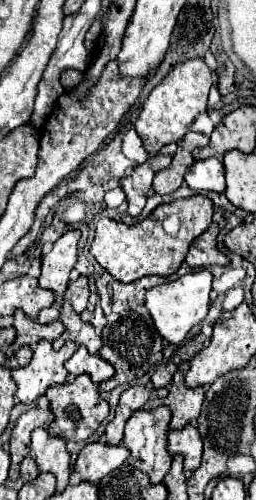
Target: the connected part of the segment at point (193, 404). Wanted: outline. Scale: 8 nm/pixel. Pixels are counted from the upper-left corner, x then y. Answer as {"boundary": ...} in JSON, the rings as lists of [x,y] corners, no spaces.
{"boundary":[[[182,362],[172,378],[170,384],[170,392],[166,398],[162,400],[150,400],[146,404],[146,408],[154,408],[154,406],[168,406],[172,412],[172,420],[170,420],[170,428],[172,430],[180,430],[186,424],[194,422],[200,416],[202,410],[202,402],[204,402],[204,388],[188,388],[184,384],[184,374],[188,370],[188,362]]]}

